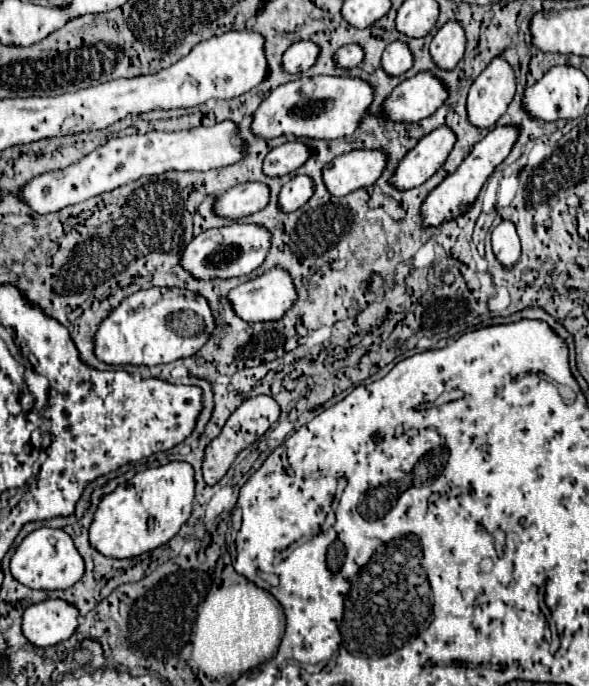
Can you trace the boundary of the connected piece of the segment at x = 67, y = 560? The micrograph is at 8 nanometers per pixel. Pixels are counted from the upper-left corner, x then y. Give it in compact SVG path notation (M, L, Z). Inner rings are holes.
M41 527L29 533L17 547L15 555L11 557L11 573L19 583L31 589L67 589L83 577L85 561L79 555L73 539L63 529Z

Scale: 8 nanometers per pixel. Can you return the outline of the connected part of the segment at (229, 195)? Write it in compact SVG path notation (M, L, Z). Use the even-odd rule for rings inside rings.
M241 183L217 199L215 213L221 217L241 219L261 211L269 203L269 195L269 185L265 183Z

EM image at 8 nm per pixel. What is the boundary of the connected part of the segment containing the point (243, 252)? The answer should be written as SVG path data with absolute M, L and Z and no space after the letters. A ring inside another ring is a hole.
M233 223L219 229L209 229L197 235L183 253L183 267L191 271L197 279L215 279L215 277L241 277L249 275L263 265L271 249L271 231L257 223Z

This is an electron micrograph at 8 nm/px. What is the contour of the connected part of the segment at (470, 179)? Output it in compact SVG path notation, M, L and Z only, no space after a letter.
M503 125L503 127L493 127L475 147L473 151L467 155L467 159L461 163L459 171L455 171L455 175L447 177L423 203L423 223L425 225L441 225L445 219L455 219L457 215L461 215L459 205L471 205L479 193L479 189L483 187L485 179L493 173L493 169L505 161L505 157L509 155L509 151L513 149L517 137L519 137L521 127L517 125Z

